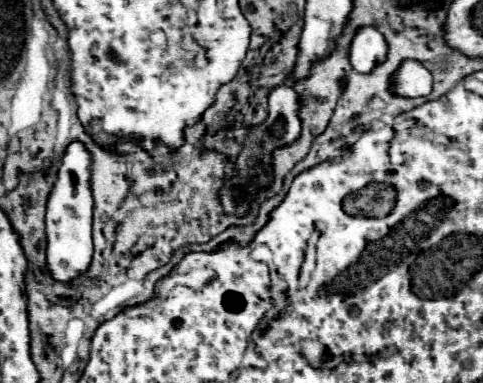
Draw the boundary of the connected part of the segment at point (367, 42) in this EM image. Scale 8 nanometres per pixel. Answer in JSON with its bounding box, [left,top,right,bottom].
[351,27,387,73]

